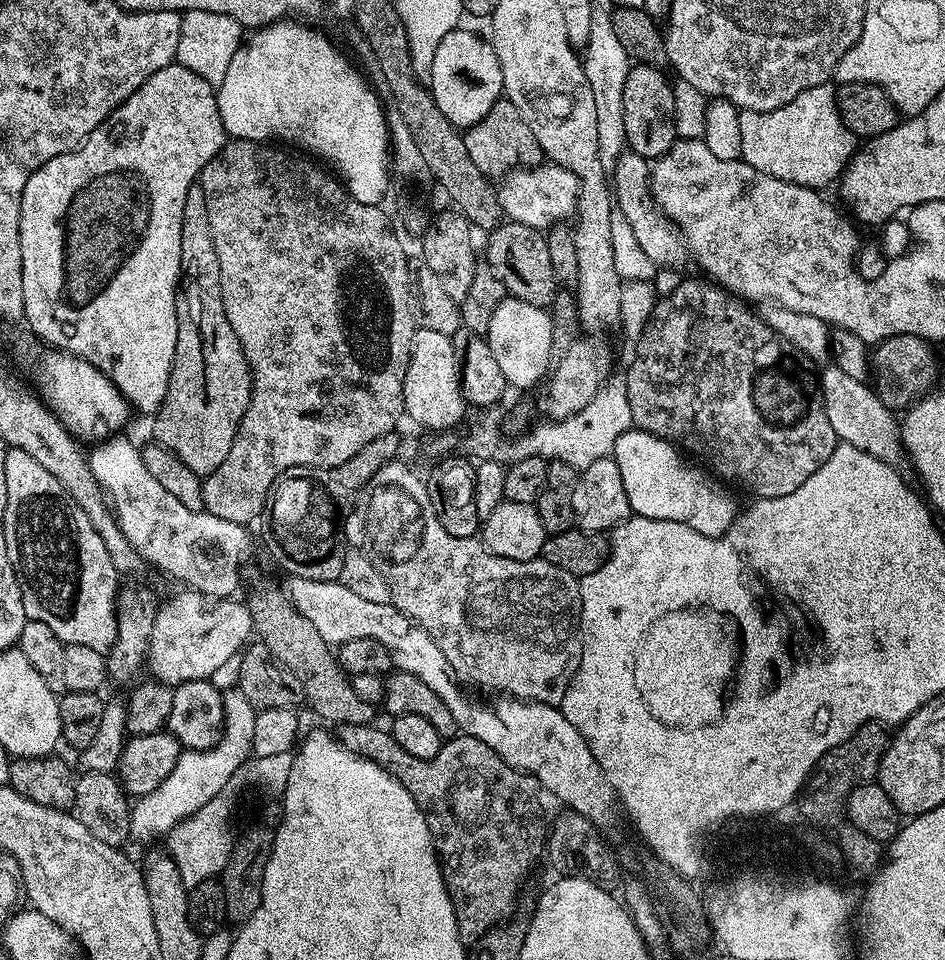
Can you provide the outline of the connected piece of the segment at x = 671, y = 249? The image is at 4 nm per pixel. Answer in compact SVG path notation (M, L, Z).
M626 150L612 169L615 207L626 215L637 241L657 267L680 266L688 260L684 236L667 215L655 206L651 195L651 165L637 152Z

